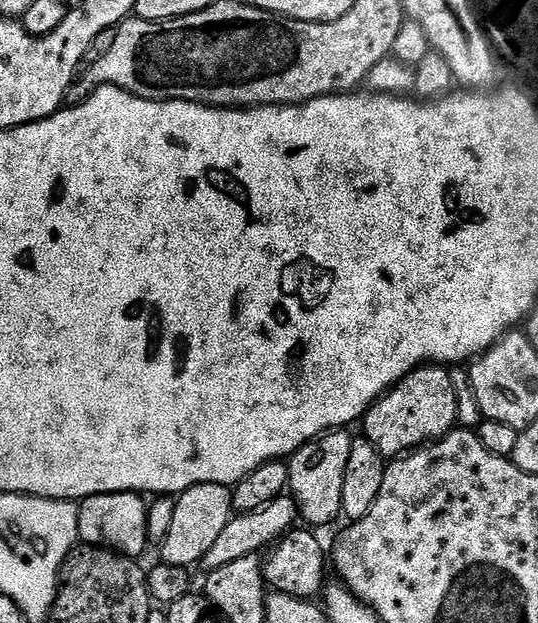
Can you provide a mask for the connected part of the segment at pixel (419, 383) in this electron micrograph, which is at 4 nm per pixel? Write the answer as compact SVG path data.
M420 365L397 384L388 389L361 419L362 436L385 459L402 457L456 428L457 392L450 379L450 368L437 365Z

